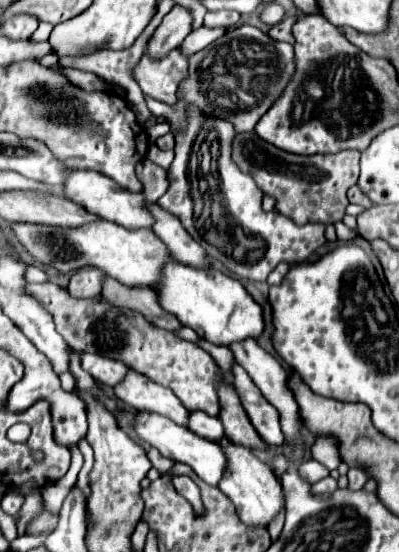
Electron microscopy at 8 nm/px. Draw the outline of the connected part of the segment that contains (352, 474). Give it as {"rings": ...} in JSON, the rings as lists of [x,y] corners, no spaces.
{"rings":[[[353,466],[353,468],[349,468],[347,478],[349,478],[349,488],[351,490],[361,490],[365,486],[365,482],[369,480],[369,472],[365,468]]]}

